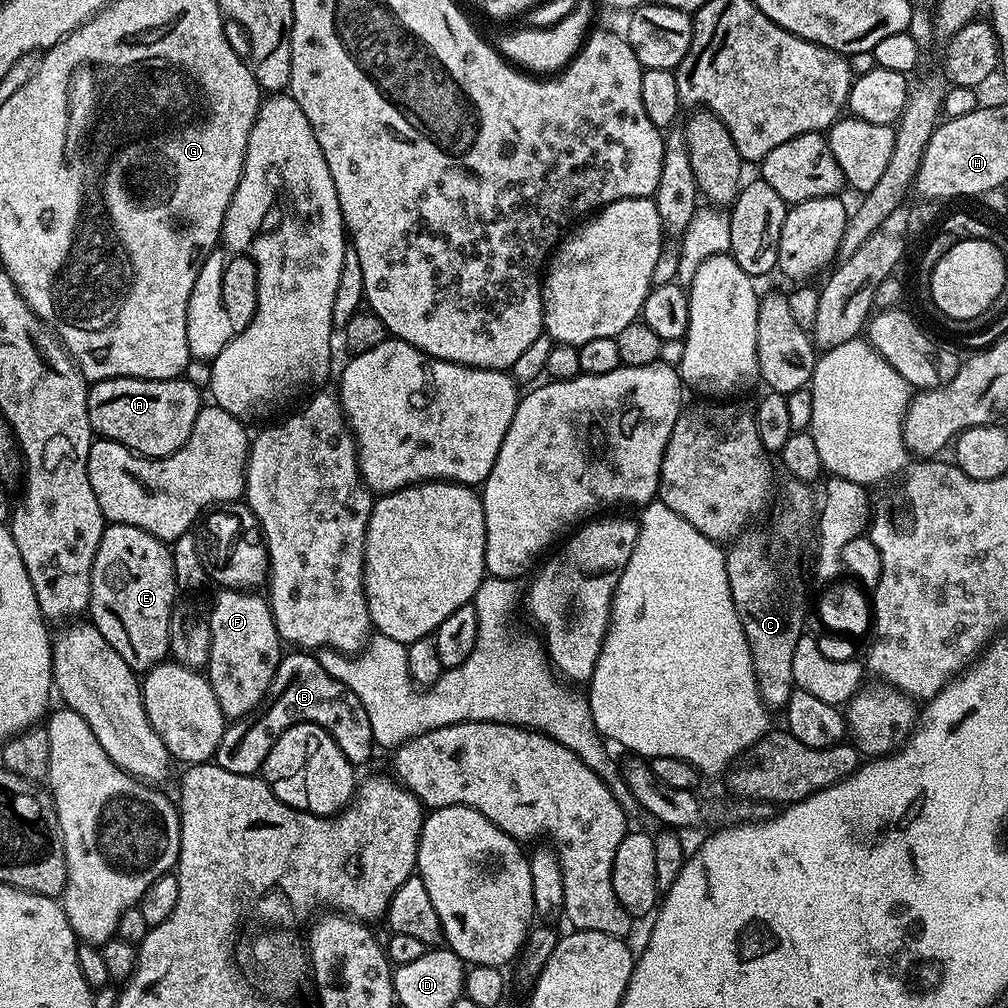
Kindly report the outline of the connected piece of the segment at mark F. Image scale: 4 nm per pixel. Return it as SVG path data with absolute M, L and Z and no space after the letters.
M220 590L216 596L216 605L206 619L210 626L210 654L206 665L206 675L214 690L214 698L218 698L218 706L222 714L232 722L240 722L251 717L264 700L268 688L272 684L274 674L280 665L282 641L276 623L272 617L272 605L252 590Z

